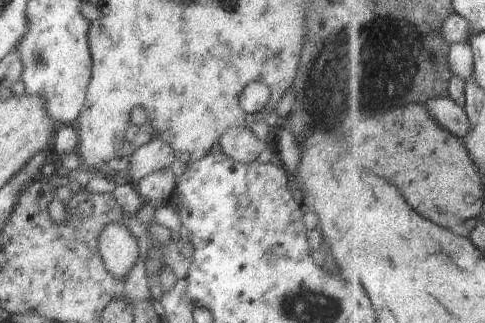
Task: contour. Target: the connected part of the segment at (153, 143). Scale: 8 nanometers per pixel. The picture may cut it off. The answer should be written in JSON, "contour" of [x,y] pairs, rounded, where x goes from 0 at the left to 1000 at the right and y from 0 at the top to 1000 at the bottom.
{"contour":[[[315,430],[282,458],[268,480],[260,533],[268,539],[274,570],[278,570],[318,529],[348,520],[348,511],[365,486],[357,449],[348,449],[336,433]]]}

